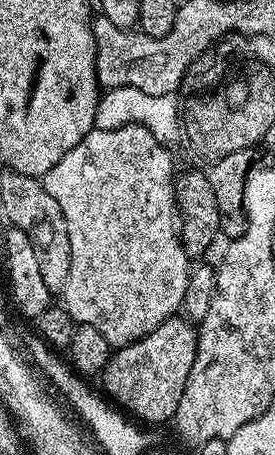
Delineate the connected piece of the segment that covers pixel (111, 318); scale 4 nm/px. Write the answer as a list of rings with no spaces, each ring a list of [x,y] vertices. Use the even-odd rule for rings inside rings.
[[[132,123],[119,129],[92,130],[71,149],[71,153],[63,153],[63,161],[55,165],[43,177],[43,182],[47,193],[59,201],[59,209],[63,209],[65,218],[65,228],[71,241],[71,273],[67,277],[67,285],[63,292],[63,306],[67,313],[71,313],[74,323],[78,325],[91,325],[91,329],[99,329],[103,337],[111,345],[126,347],[128,343],[139,341],[151,333],[163,321],[174,318],[182,310],[184,293],[187,291],[187,283],[191,270],[191,257],[183,249],[181,244],[181,213],[177,209],[177,188],[175,186],[175,170],[173,171],[173,155],[168,146],[160,143],[150,131],[145,127],[140,127],[138,123]]]

